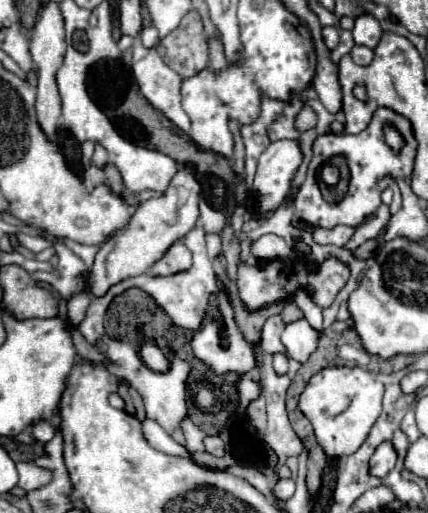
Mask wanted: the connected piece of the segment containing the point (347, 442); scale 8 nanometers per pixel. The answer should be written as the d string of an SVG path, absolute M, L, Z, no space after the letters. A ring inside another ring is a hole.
M327 367L311 377L299 395L299 411L311 421L319 447L329 459L353 455L367 439L371 427L381 415L383 383L359 367Z

